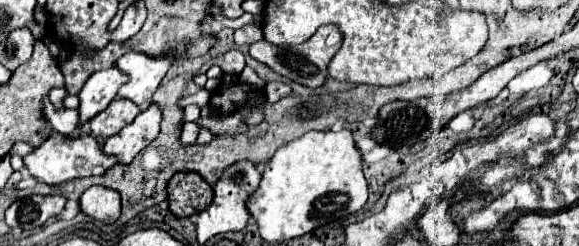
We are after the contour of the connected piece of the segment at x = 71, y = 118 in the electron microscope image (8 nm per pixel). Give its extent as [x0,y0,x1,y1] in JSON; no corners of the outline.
[44,100,80,134]

